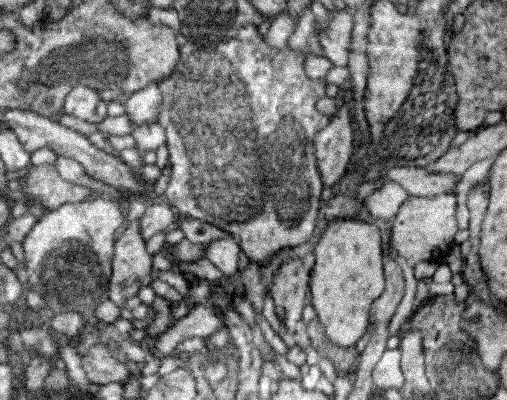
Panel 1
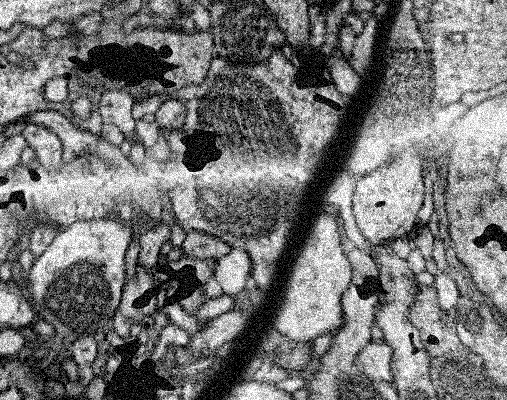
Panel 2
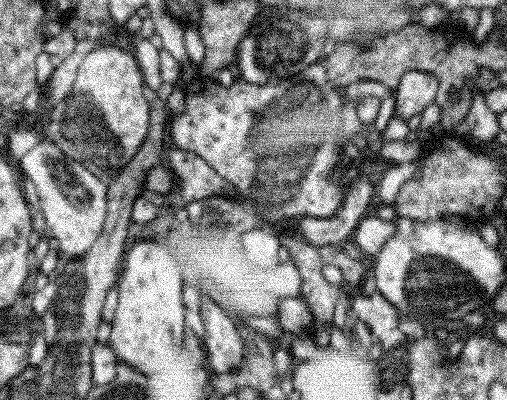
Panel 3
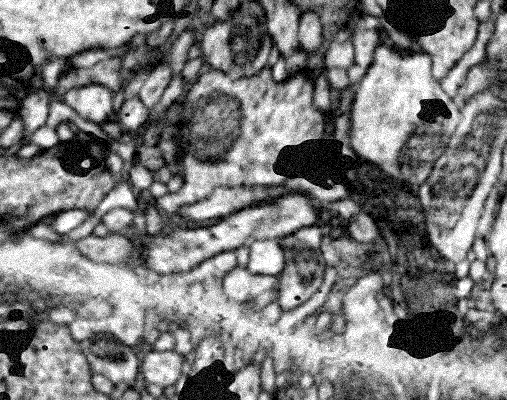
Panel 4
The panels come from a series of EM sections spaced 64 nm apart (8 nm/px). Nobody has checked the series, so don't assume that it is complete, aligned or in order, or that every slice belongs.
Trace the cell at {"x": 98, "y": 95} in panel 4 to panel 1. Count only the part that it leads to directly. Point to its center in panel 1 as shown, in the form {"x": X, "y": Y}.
{"x": 80, "y": 103}

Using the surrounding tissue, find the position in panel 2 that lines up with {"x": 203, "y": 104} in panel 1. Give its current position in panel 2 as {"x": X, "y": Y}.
{"x": 232, "y": 115}

